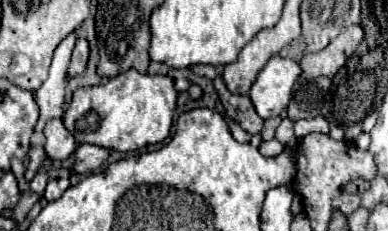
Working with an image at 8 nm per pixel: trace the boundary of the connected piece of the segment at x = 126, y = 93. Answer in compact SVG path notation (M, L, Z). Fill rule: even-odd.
M132 68L100 86L78 88L64 110L62 122L78 144L96 144L106 150L130 152L166 140L172 128L174 108L176 90L170 76L148 76Z

